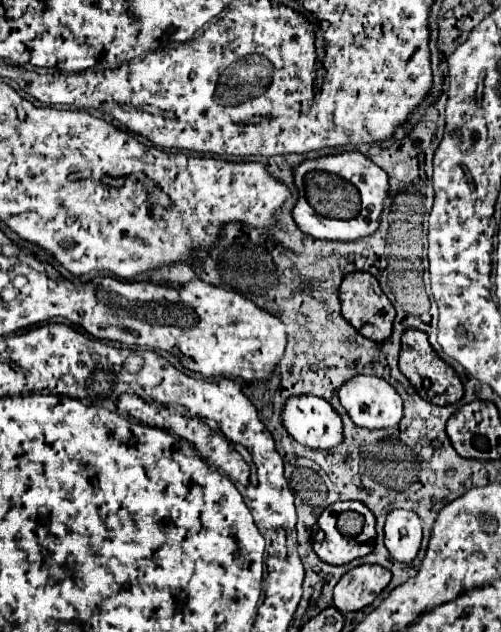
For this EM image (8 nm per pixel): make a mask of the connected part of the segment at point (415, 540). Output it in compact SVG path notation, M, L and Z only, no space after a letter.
M395 509L385 523L385 547L395 561L411 563L421 545L421 519L413 511Z

